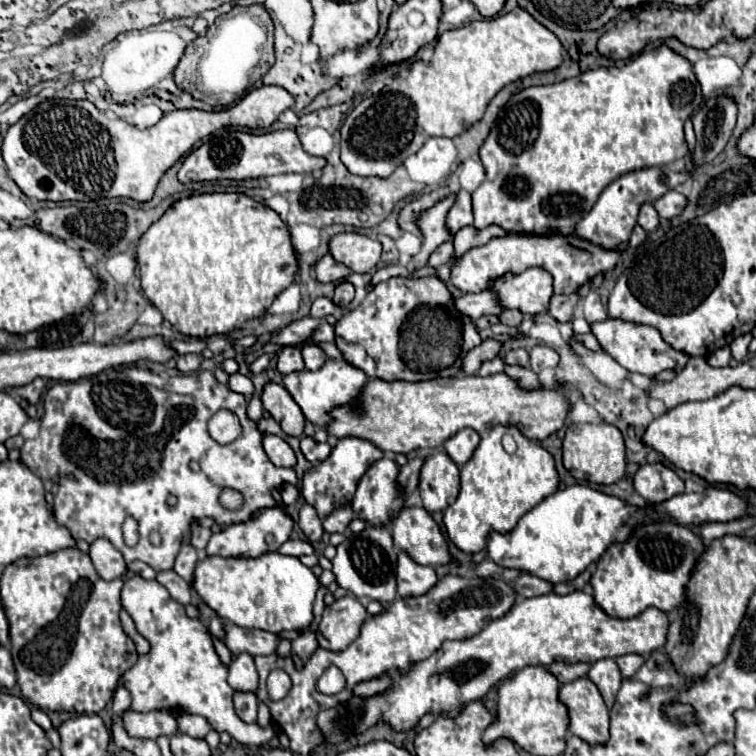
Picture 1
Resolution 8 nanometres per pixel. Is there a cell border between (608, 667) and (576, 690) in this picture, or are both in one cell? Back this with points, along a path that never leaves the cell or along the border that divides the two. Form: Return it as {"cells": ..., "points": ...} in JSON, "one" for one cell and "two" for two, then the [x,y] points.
{"cells":"two","points":[[587,676],[597,685],[605,705],[610,710]]}

